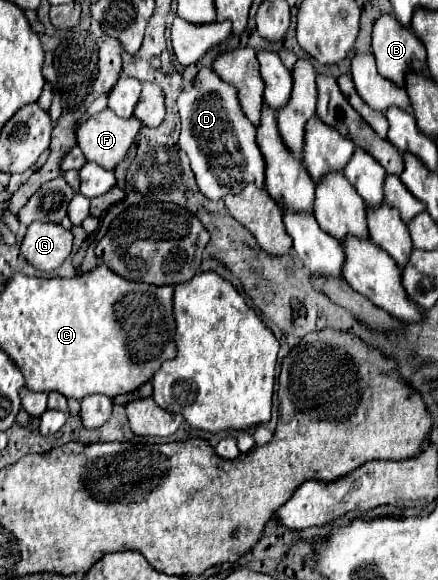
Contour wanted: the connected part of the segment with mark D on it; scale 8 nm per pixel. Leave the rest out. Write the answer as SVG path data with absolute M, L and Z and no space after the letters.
M202 68L192 86L180 94L178 108L182 118L178 146L188 154L198 190L208 200L216 202L228 194L238 194L246 184L264 188L266 162L256 142L256 128L244 118L232 86L220 82L212 68Z

